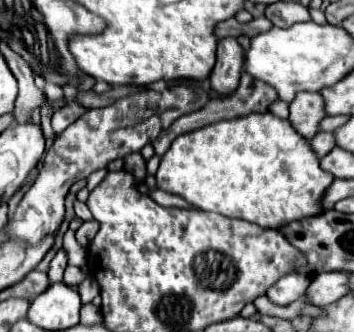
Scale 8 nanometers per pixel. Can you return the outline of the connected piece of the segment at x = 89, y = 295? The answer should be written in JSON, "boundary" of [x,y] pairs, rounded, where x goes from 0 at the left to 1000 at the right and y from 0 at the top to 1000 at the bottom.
{"boundary":[[[246,837],[220,861],[220,880],[234,916],[254,913],[282,886],[282,864],[263,837]]]}

